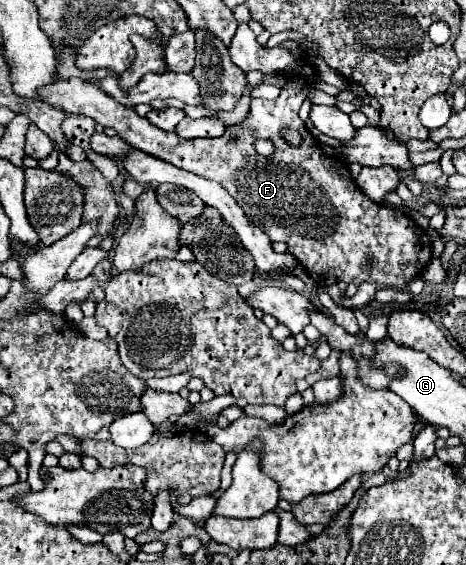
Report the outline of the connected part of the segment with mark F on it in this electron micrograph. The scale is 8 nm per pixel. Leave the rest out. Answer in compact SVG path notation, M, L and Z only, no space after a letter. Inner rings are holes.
M80 78L72 80L58 80L50 86L44 86L38 90L40 96L50 104L56 106L68 114L82 114L88 118L94 118L94 122L114 128L118 136L128 142L130 146L144 150L146 154L152 154L160 160L166 160L182 170L188 170L192 174L198 174L202 178L210 178L224 186L228 194L246 210L246 218L250 222L262 226L262 230L272 238L272 242L286 242L288 252L304 266L304 270L312 276L316 286L326 288L336 282L346 282L346 284L356 284L360 286L362 282L372 282L376 288L398 288L406 290L408 284L420 276L420 272L426 268L426 264L432 260L432 240L430 236L404 212L396 208L388 208L384 204L376 204L362 190L356 186L354 178L350 176L346 164L340 158L332 158L324 154L320 142L306 130L304 122L298 116L298 110L302 102L308 96L308 82L302 82L302 78L290 78L288 84L282 88L282 94L276 100L262 100L262 98L252 98L250 102L250 112L248 116L234 126L228 126L224 136L220 138L178 138L176 132L164 132L156 126L152 126L146 118L140 118L132 106L122 106L114 98L106 96L98 86L88 84ZM280 128L296 128L304 144L300 148L292 148L284 144L280 138ZM254 134L258 138L266 138L274 142L274 152L272 156L260 156L254 150Z

